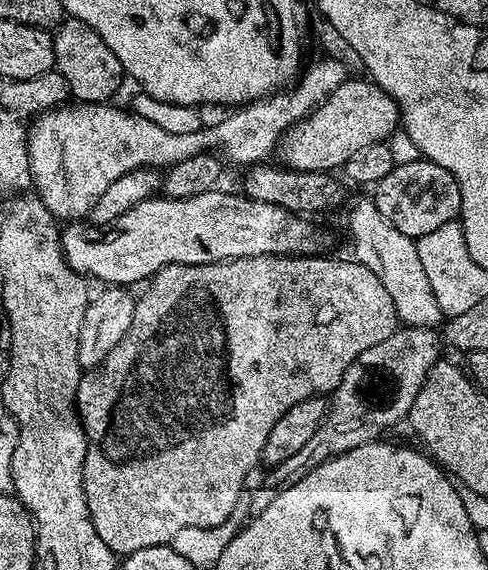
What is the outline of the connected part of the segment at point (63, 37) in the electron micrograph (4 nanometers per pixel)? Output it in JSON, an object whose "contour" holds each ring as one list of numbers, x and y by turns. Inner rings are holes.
{"contour":[[74,17,63,20,53,31,52,56,55,71,62,75,69,95,87,105,107,103,119,88,124,73,117,57,92,28]]}

